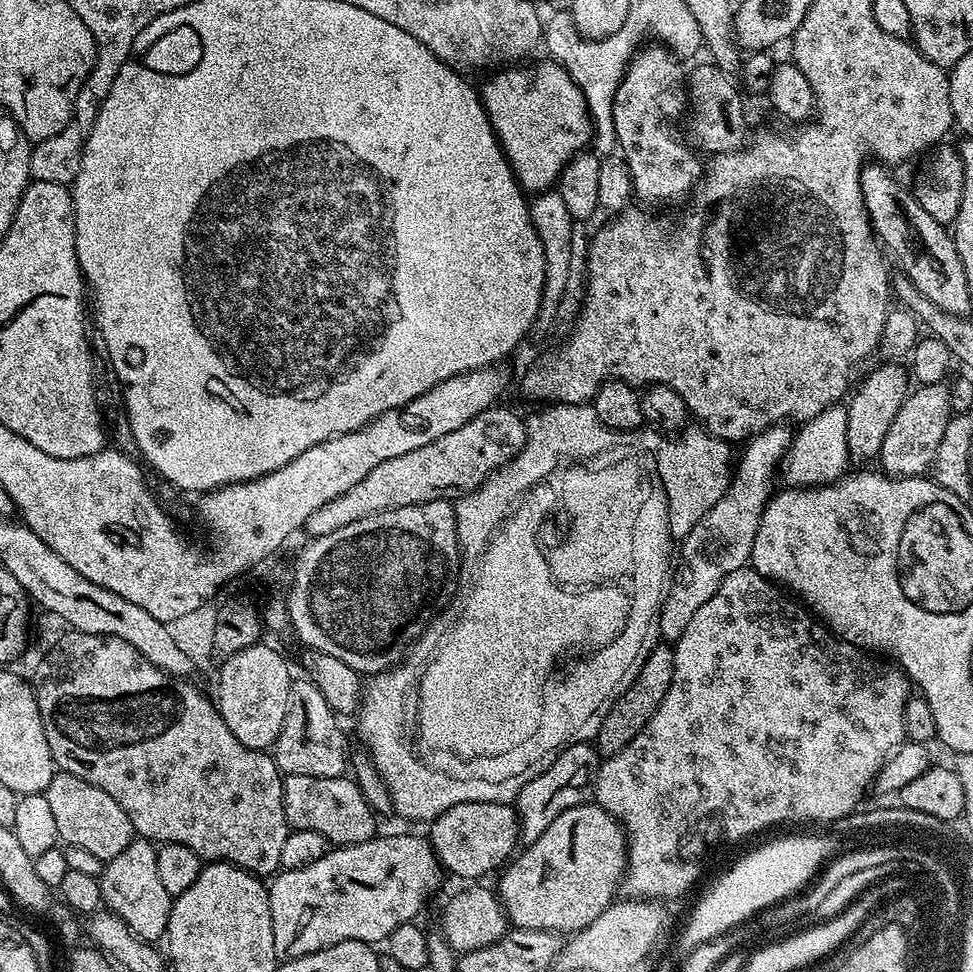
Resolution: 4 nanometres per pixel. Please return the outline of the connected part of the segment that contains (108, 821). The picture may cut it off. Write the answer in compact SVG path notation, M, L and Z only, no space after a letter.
M57 771L43 795L46 802L50 802L54 823L64 844L79 846L105 862L118 858L118 854L130 846L134 838L130 818L126 818L126 810L122 810L106 790L98 790L98 786L90 786L90 782L69 772Z

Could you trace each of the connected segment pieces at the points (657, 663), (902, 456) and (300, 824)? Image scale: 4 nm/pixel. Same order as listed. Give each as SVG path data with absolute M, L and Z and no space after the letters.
M658 644L658 647L655 645L645 658L643 668L636 676L635 682L612 703L611 709L603 716L602 724L594 732L596 735L594 746L601 757L613 756L624 749L653 717L670 688L670 682L673 681L673 654L674 650L669 645Z
M947 383L913 387L902 402L898 414L894 414L894 422L890 422L890 430L886 430L886 438L882 438L879 467L889 476L925 475L935 465L942 434L946 434L946 426L953 415Z
M347 775L334 778L284 776L284 813L289 829L314 830L328 839L329 845L361 844L377 835L377 813L362 794L356 781Z

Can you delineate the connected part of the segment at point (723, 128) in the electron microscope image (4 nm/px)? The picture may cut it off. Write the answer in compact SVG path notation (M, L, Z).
M711 62L698 65L687 77L686 91L690 97L691 107L696 107L696 129L693 130L691 139L694 142L696 139L697 144L705 148L708 154L736 152L745 147L749 139L748 116L744 113L741 89L738 84L736 89L736 84L737 81L733 77L727 76Z

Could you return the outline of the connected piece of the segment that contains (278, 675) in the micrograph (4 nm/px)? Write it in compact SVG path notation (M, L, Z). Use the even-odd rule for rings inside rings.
M257 642L254 646L246 646L246 650L238 650L238 654L223 657L214 703L226 726L230 726L230 734L234 734L242 746L268 750L275 745L282 730L294 673L288 669L283 654L264 643Z

